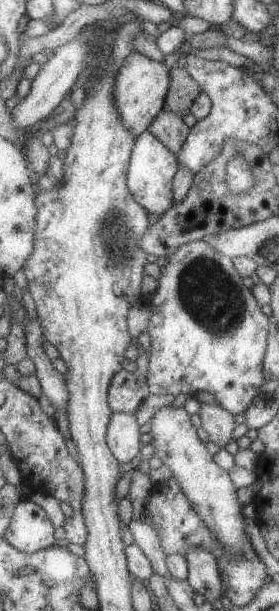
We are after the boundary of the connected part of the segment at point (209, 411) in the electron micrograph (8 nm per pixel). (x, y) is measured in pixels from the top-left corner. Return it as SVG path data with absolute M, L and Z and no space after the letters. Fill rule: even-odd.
M201 403L199 412L202 426L208 433L209 439L219 447L227 446L235 438L237 418L221 404Z

